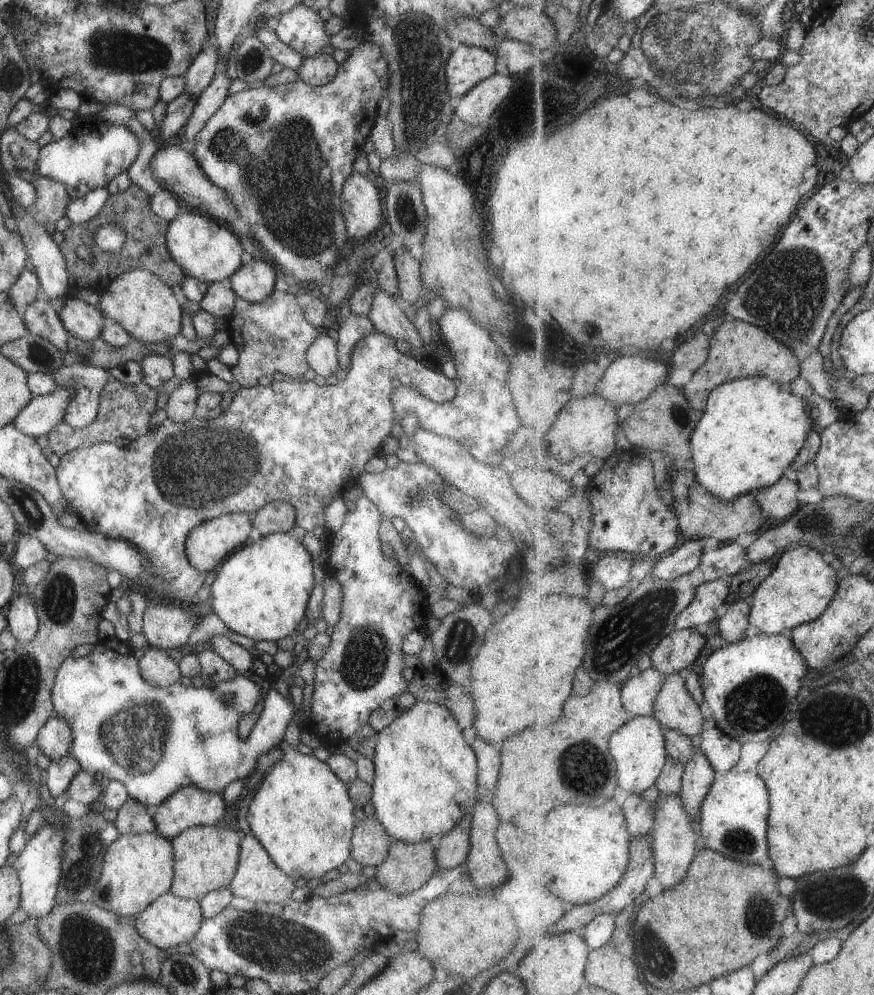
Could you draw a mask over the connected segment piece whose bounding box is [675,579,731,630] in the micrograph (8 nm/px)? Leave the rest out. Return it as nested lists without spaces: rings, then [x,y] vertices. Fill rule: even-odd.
[[[726,579],[706,581],[697,588],[695,600],[675,618],[676,630],[693,629],[720,618],[719,608],[731,595]]]

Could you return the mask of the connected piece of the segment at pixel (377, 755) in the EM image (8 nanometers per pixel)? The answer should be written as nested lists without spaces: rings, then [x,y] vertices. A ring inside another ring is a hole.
[[[417,701],[407,708],[407,710],[397,714],[397,717],[387,724],[383,730],[375,734],[375,752],[373,752],[373,780],[371,780],[371,785],[369,786],[369,803],[373,805],[373,810],[375,810],[375,820],[381,824],[381,828],[385,830],[387,836],[391,836],[391,840],[403,840],[403,842],[417,843],[423,842],[423,840],[433,840],[443,836],[445,832],[449,832],[469,810],[477,802],[474,797],[475,793],[475,776],[477,776],[477,766],[475,764],[475,756],[473,756],[473,750],[469,748],[463,739],[463,734],[459,730],[455,720],[451,718],[451,714],[439,706],[439,704],[433,704],[433,702],[423,702]]]

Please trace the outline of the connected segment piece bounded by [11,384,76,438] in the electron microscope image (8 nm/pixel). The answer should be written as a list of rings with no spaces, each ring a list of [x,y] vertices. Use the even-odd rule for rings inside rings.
[[[76,384],[57,387],[49,394],[32,397],[11,424],[20,432],[35,438],[45,435],[54,425],[62,422],[73,386]]]

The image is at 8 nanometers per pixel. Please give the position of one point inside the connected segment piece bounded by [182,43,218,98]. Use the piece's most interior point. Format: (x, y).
(198, 76)

